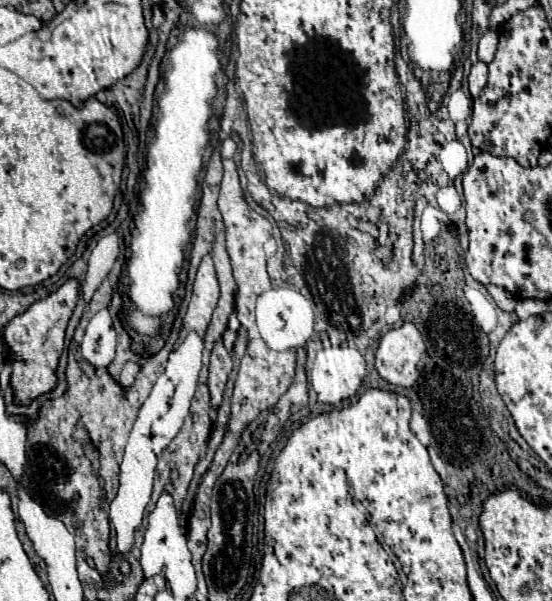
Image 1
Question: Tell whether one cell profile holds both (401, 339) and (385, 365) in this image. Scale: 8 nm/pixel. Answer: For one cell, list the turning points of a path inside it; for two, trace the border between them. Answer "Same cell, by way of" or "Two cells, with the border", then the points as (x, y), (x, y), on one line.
Same cell, by way of (394, 352)

